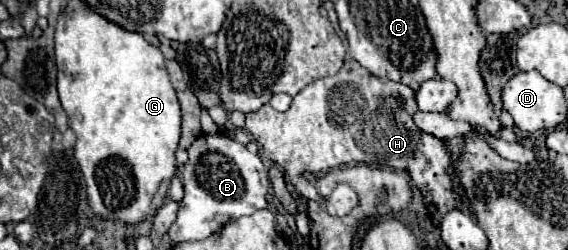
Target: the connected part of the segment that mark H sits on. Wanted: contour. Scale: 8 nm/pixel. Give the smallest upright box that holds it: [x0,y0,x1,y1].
[245,60,461,224]

